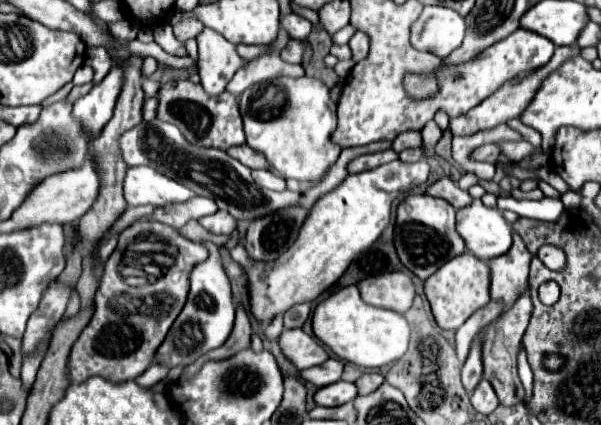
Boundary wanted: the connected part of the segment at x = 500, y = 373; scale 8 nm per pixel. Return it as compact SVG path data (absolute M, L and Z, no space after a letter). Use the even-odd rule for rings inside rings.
M522 295L515 302L514 306L506 311L506 314L494 322L490 328L488 328L488 334L484 338L484 346L482 346L482 360L484 360L484 378L490 380L500 404L504 406L512 406L516 402L522 402L522 390L520 390L520 380L516 378L518 374L518 352L520 352L520 342L522 342L522 336L526 332L526 326L528 326L531 314L533 311L533 304L531 298Z

